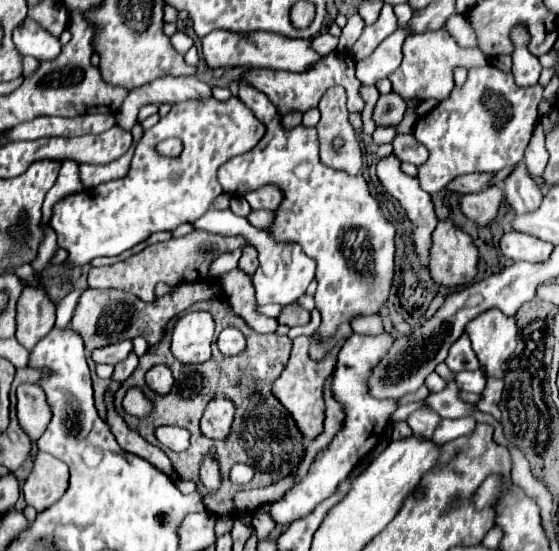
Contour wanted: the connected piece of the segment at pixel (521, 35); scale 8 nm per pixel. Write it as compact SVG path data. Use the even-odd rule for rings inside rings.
M523 24L515 26L510 34L512 42L514 42L514 52L512 52L512 74L516 78L516 84L526 88L526 86L534 86L538 84L542 66L538 62L536 56L532 56L528 52L528 32L526 26Z

